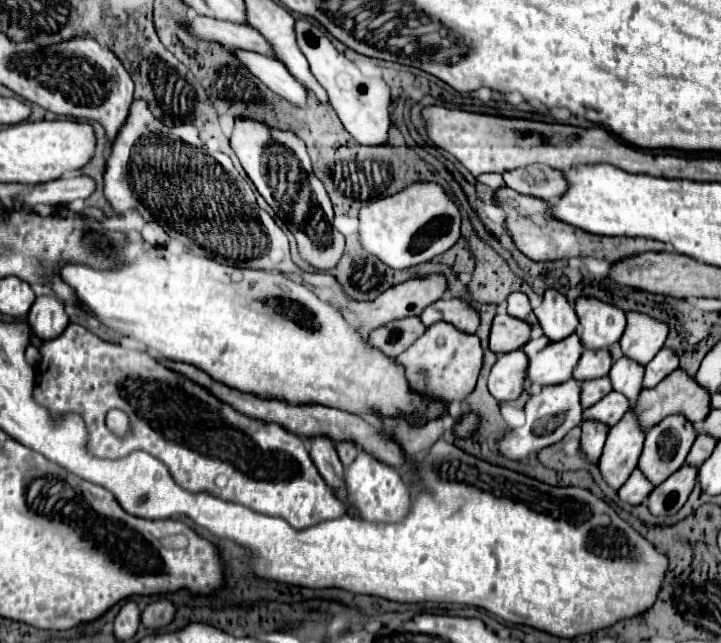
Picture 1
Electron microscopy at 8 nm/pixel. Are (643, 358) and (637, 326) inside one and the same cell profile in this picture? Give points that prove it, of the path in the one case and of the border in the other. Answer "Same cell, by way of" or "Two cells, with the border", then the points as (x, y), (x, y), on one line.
Same cell, by way of (643, 353)

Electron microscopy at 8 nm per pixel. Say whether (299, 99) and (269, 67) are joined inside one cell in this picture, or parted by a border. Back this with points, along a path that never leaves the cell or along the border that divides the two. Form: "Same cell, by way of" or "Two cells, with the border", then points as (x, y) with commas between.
Same cell, by way of (281, 85)

